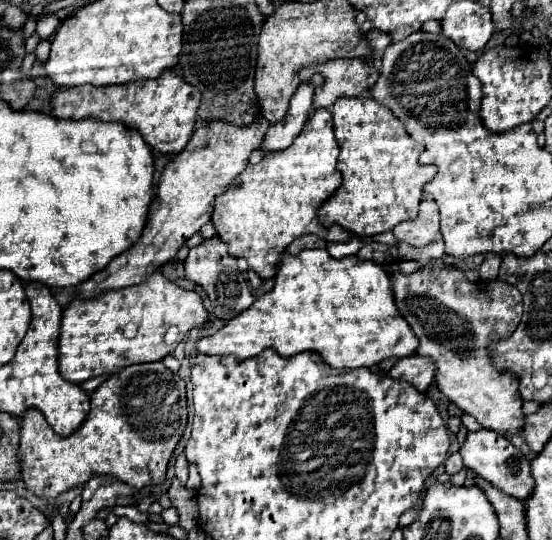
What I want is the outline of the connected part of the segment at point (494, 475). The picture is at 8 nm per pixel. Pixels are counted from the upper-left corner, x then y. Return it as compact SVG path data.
M490 429L470 431L464 439L464 443L460 445L460 455L464 459L464 467L482 475L486 481L496 485L500 491L504 491L516 499L522 499L522 501L530 495L532 477L530 477L530 463L528 463L526 455L520 449L516 449L506 437L500 437L496 431L490 431Z

